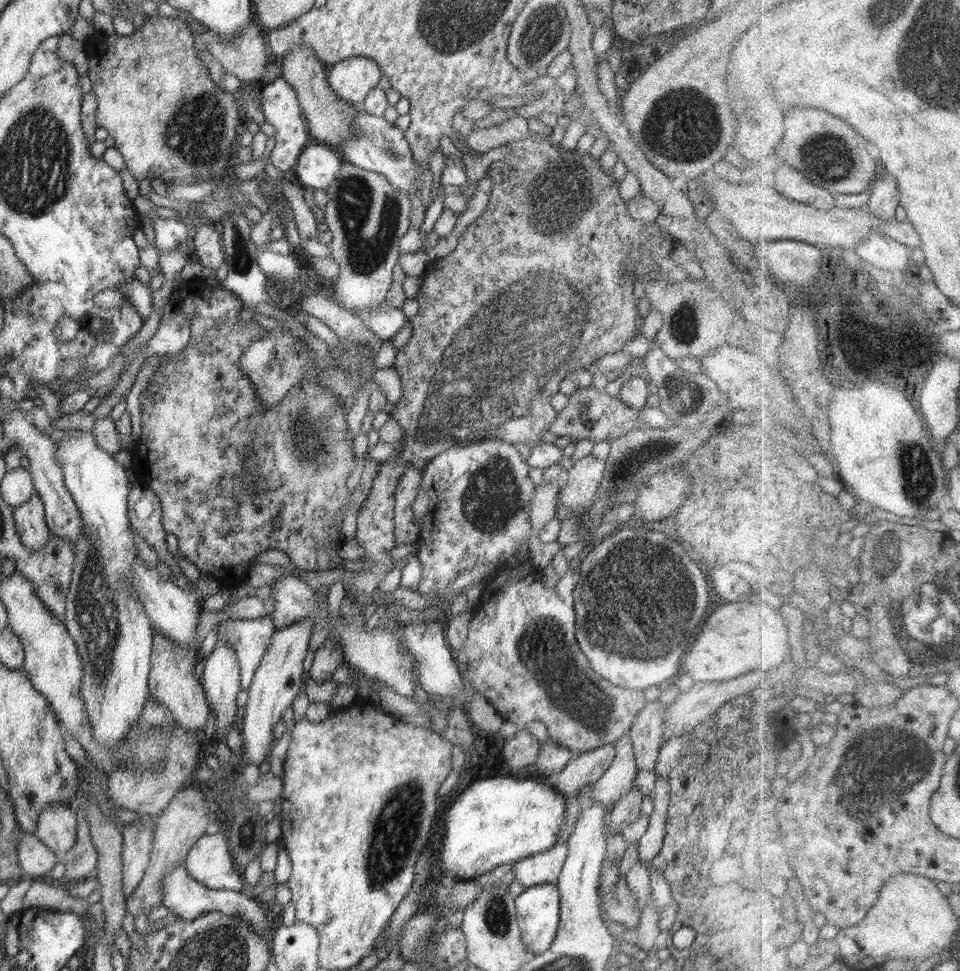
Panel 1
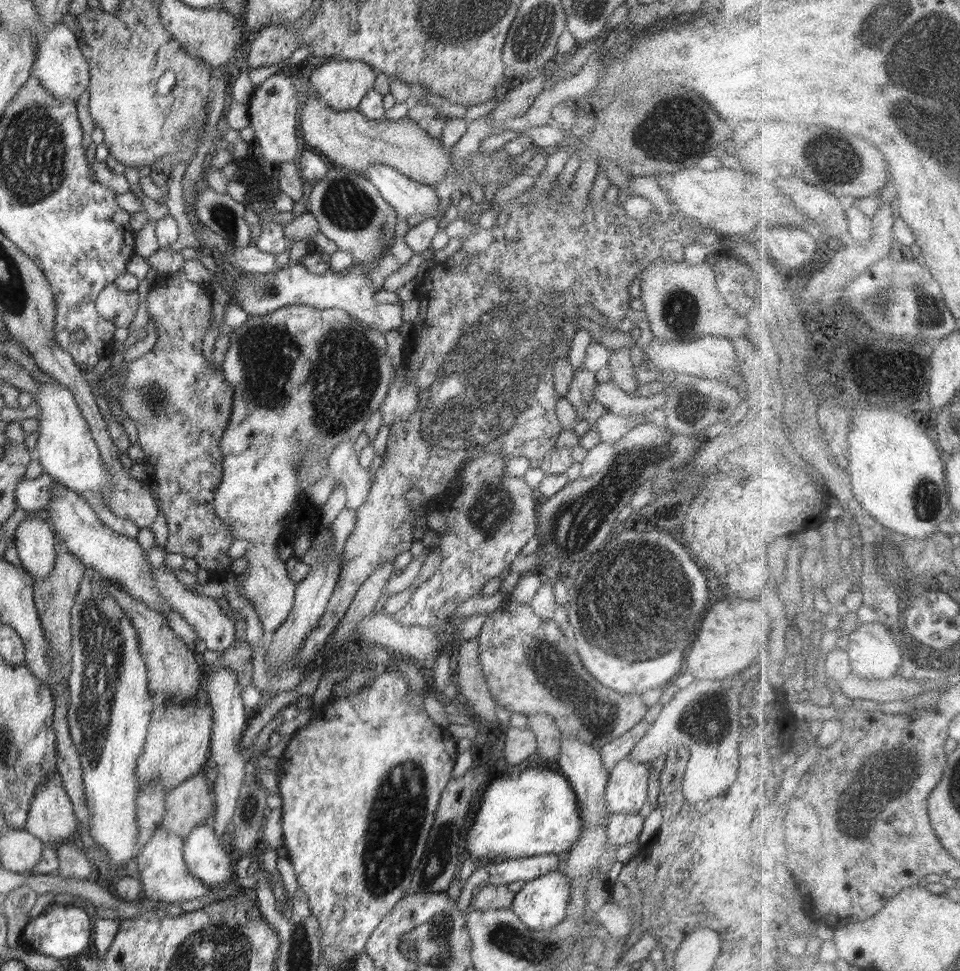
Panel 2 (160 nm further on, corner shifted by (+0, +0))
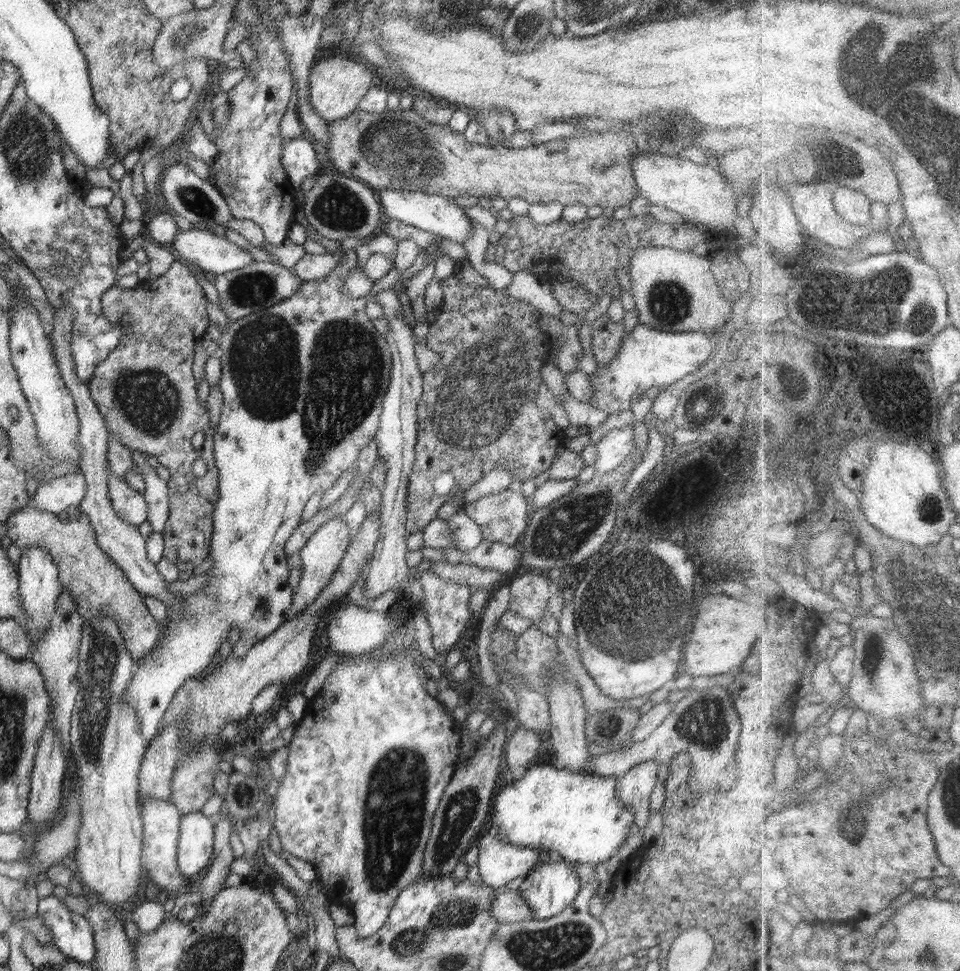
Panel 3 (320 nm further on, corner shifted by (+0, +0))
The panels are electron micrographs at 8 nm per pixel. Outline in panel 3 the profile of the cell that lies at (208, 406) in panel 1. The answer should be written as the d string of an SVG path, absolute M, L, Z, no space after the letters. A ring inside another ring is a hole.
M179 259L174 261L167 272L155 279L155 282L156 284L151 288L146 284L140 284L136 288L120 288L114 284L102 295L101 308L104 317L121 329L130 329L130 327L132 329L97 366L87 386L92 400L105 418L109 432L116 435L122 441L122 445L126 445L131 452L138 451L148 457L157 458L162 466L168 468L172 478L175 478L176 500L163 532L165 544L163 557L174 562L180 571L191 572L209 558L209 542L213 533L213 510L219 499L219 476L213 456L215 430L210 426L206 402L202 405L197 399L198 388L195 386L192 372L195 346L197 341L203 338L211 321L207 316L207 299L203 293L204 290L184 262ZM196 432L203 432L205 435L205 445L201 450L196 450L192 446L192 437ZM198 458L204 459L207 463L206 474L201 478L192 475L194 461ZM196 532L202 534L202 540L193 537ZM184 540L196 540L193 544L203 546L202 550L196 547L190 561L182 561L178 557L178 546Z

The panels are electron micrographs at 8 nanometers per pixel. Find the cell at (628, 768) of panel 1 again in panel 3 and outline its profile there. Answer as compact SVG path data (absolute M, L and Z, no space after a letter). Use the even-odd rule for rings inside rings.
M655 761L637 764L616 780L616 798L632 810L636 825L644 835L650 816L650 798L657 783L658 765Z

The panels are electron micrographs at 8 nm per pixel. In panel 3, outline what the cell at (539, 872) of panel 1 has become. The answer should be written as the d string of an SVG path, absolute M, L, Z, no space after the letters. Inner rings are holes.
M490 829L484 831L475 844L480 849L477 868L481 880L495 889L518 876L526 876L534 866L538 866L539 855L526 846L514 846Z

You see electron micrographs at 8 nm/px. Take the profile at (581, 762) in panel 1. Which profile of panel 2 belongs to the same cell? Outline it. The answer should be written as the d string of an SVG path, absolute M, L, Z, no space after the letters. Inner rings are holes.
M642 719L636 726L618 738L607 742L599 748L600 756L604 766L612 770L614 765L629 756L629 752L636 746L636 743L645 735L651 724Z

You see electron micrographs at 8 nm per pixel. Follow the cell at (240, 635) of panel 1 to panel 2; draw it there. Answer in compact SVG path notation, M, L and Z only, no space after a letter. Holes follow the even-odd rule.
M152 567L151 578L154 578L154 589L158 589L158 593L167 602L169 608L183 616L184 620L193 626L199 640L206 644L205 650L216 650L221 654L236 642L242 641L242 639L236 641L233 618L220 608L218 601L212 597L190 592L188 587L178 580L174 572L167 568Z

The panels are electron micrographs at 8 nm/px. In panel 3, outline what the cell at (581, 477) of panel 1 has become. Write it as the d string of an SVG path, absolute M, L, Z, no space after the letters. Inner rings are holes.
M633 426L609 430L594 445L598 456L593 467L596 473L608 474L614 469L618 469L620 464L624 463L628 455L632 453L632 449L635 447Z

